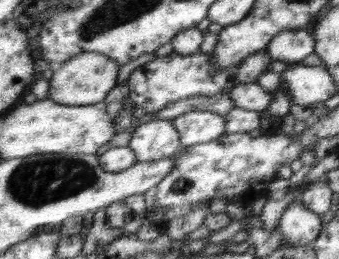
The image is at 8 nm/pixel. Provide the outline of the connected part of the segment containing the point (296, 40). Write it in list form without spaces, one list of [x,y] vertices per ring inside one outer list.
[[[307,28],[284,30],[270,40],[266,50],[273,60],[299,63],[315,52],[315,39]]]

